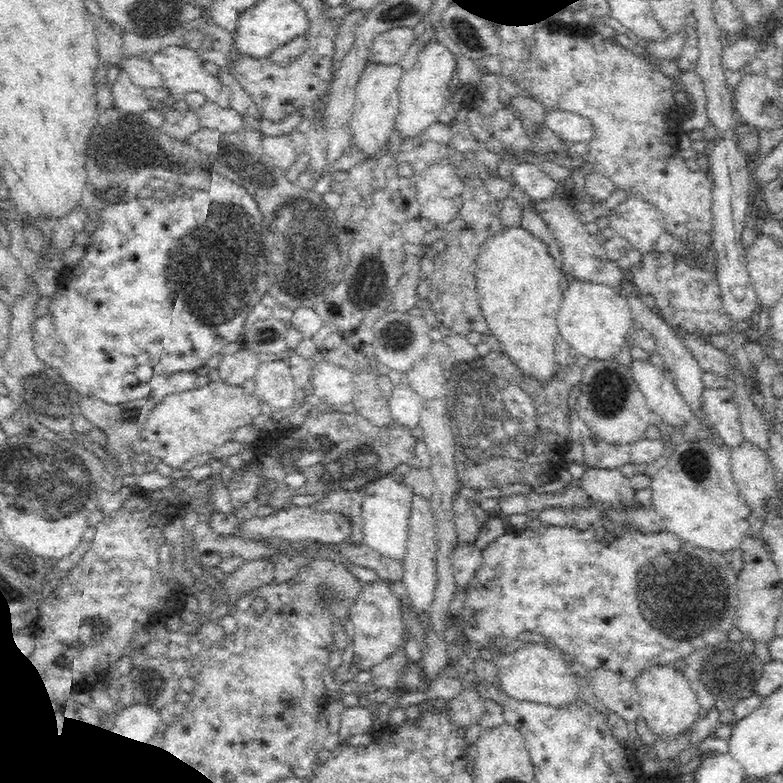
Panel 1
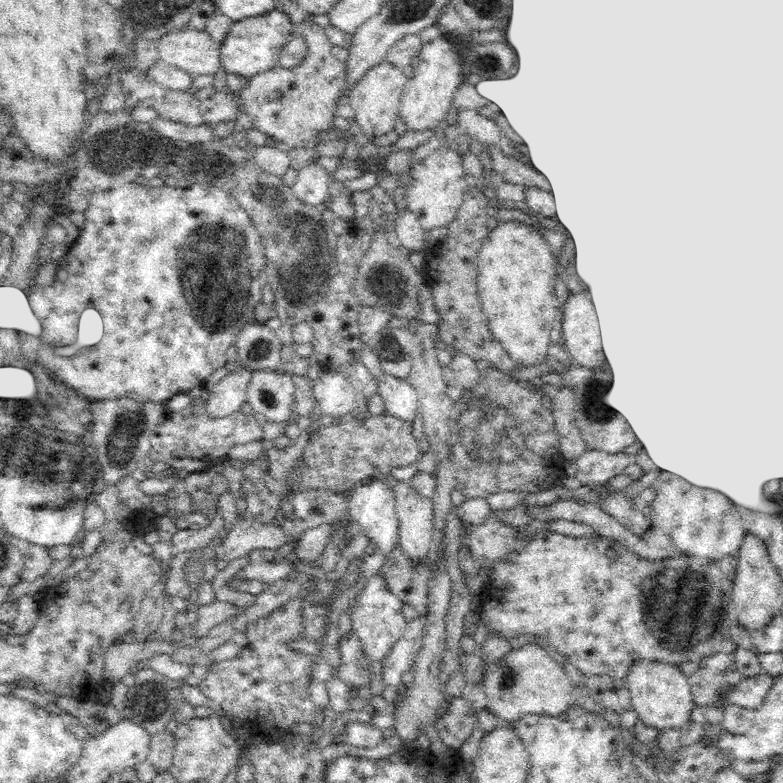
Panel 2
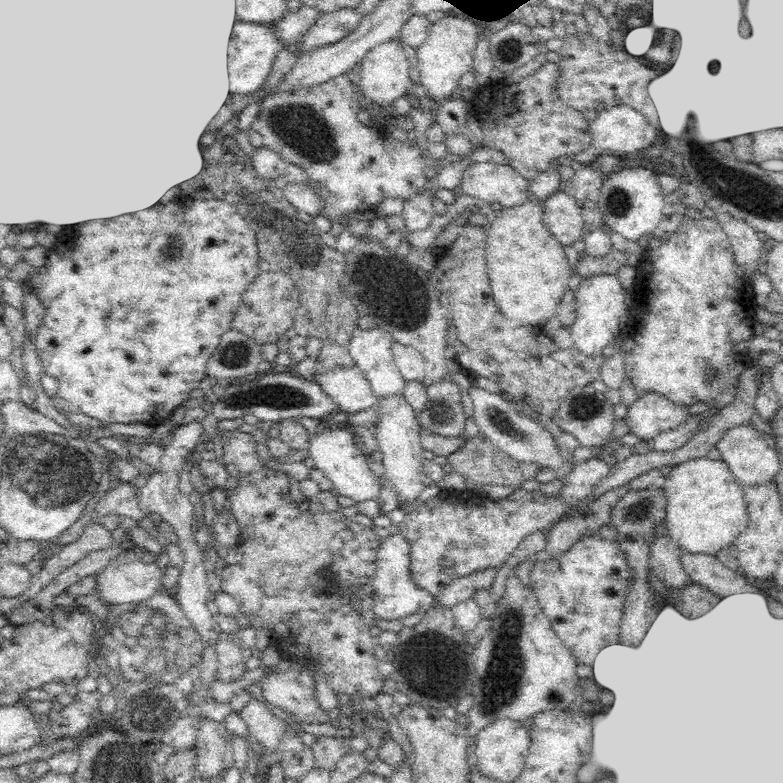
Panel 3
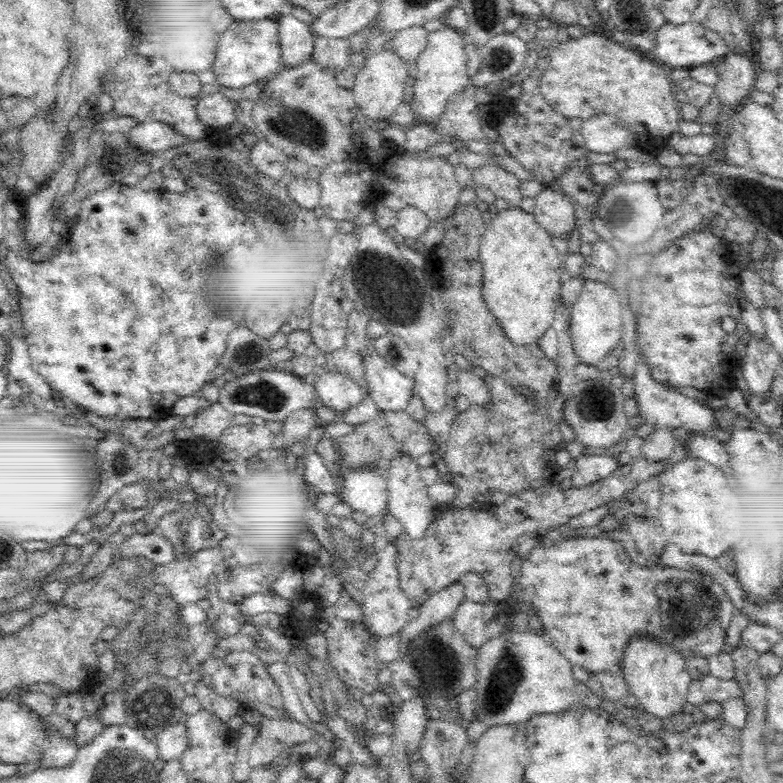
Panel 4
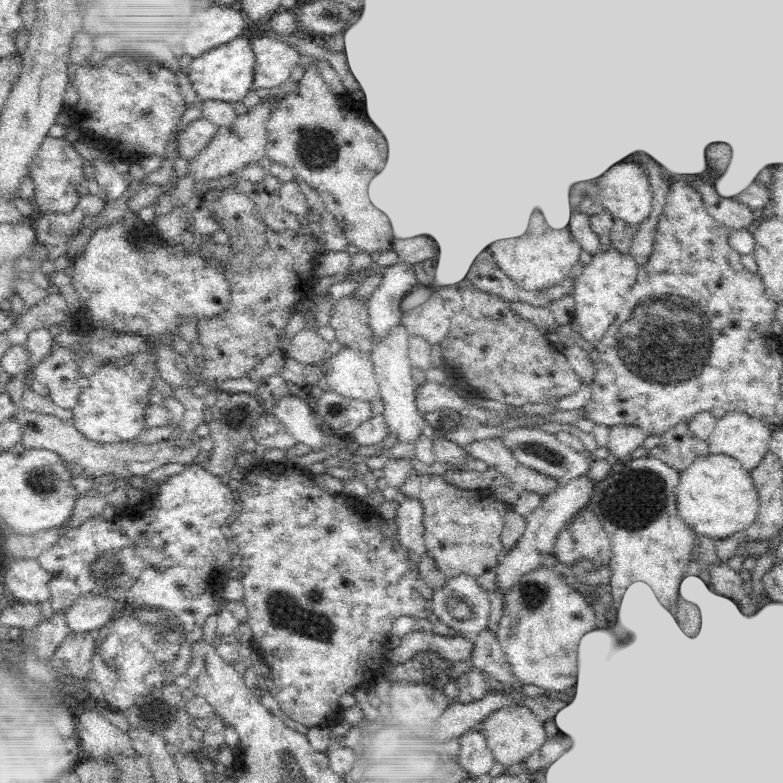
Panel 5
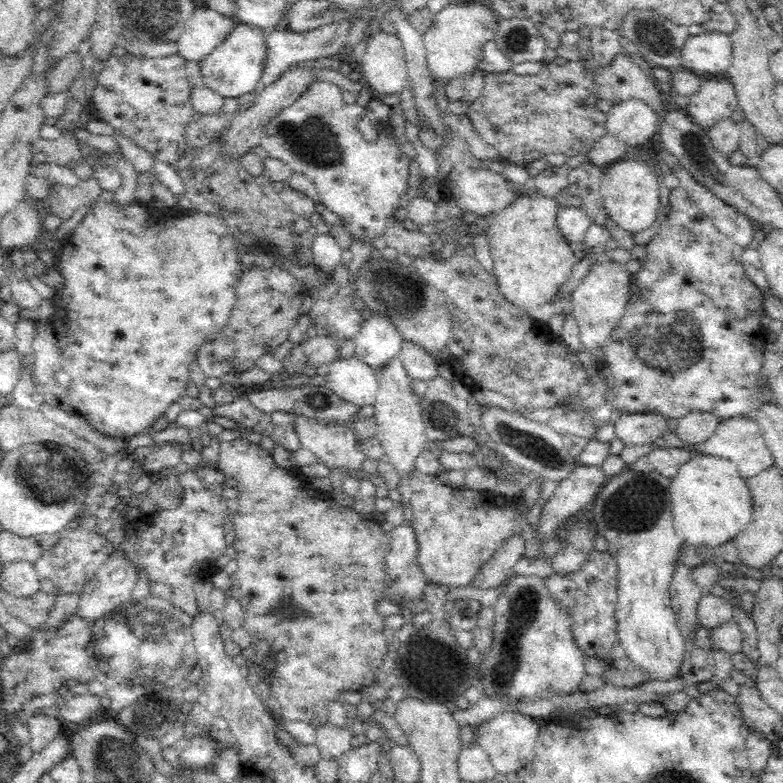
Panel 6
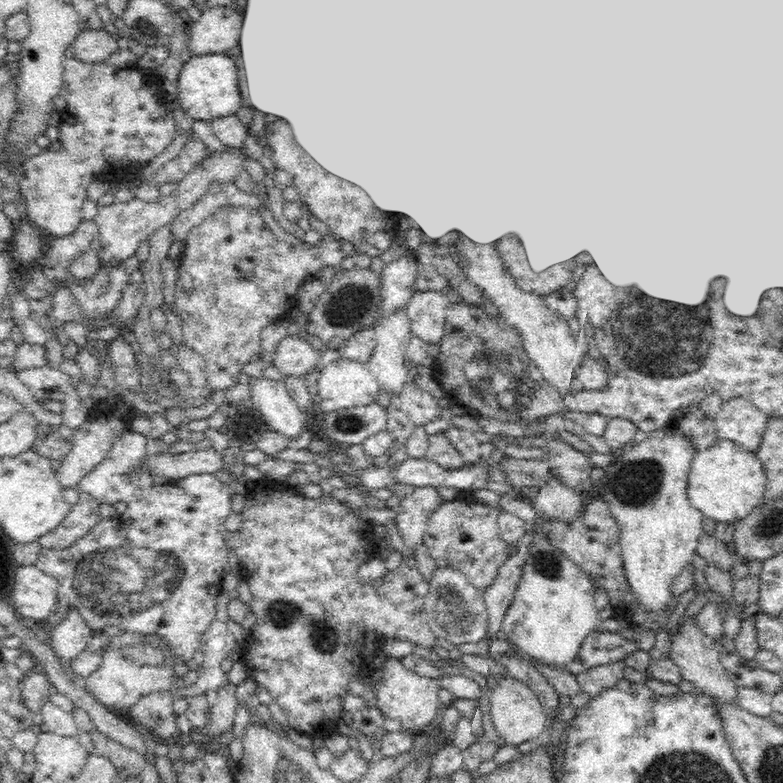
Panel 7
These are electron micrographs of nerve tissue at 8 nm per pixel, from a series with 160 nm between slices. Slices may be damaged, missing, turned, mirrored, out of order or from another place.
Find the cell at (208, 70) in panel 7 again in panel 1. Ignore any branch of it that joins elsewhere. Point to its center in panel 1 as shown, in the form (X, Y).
(278, 19)

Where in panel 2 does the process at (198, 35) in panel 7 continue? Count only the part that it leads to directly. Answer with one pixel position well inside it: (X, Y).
(194, 52)

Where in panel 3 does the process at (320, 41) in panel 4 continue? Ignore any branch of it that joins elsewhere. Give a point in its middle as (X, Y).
(382, 26)

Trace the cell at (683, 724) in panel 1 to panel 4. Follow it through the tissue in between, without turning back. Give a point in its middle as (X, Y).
(657, 675)

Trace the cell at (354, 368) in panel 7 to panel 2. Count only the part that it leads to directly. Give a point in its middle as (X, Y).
(335, 395)

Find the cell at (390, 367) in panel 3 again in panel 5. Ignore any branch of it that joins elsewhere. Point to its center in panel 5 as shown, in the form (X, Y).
(384, 309)

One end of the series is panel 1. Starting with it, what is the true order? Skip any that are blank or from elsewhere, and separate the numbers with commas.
1, 2, 4, 3, 6, 5, 7

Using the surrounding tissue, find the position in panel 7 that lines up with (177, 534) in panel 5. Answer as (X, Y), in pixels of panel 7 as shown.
(174, 544)

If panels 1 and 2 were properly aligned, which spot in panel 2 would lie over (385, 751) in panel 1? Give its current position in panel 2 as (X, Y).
(383, 761)

